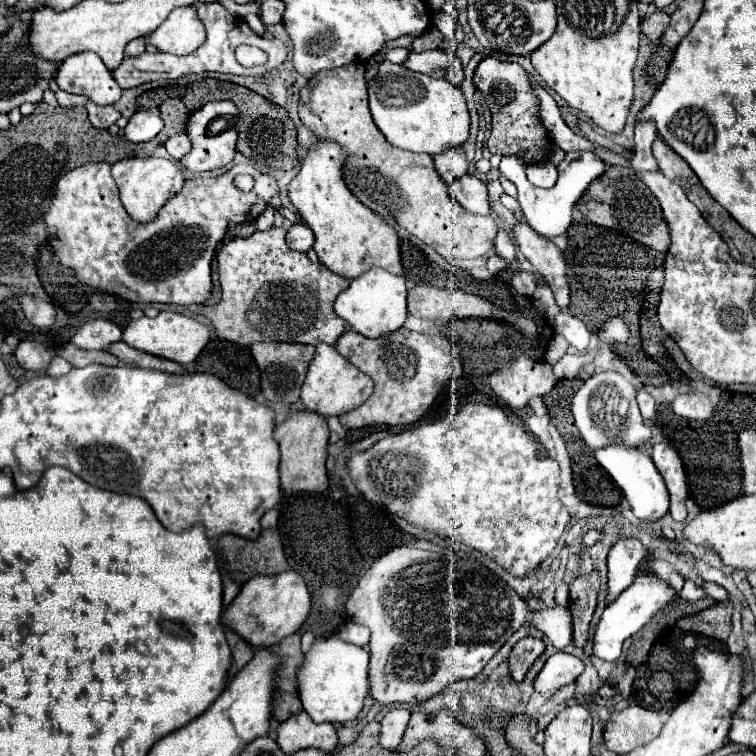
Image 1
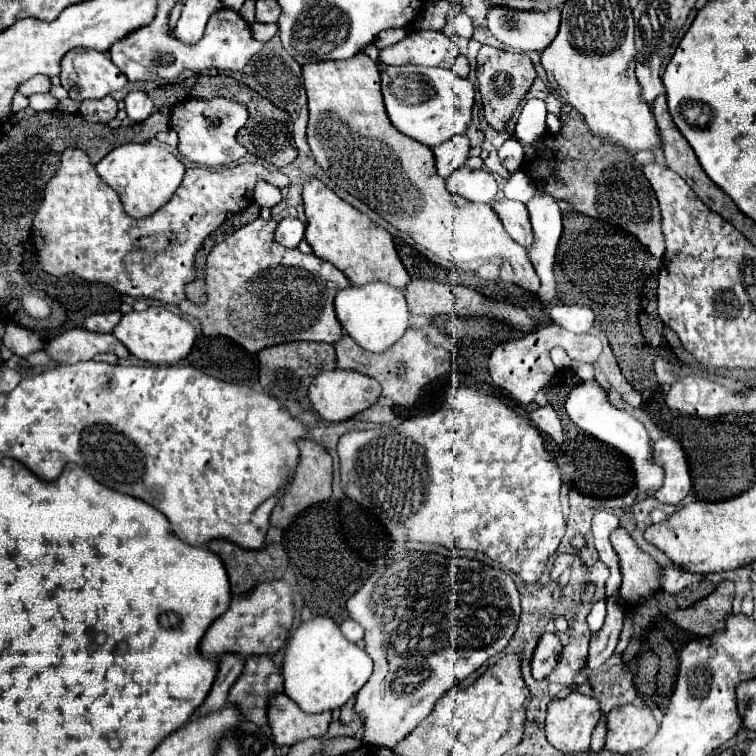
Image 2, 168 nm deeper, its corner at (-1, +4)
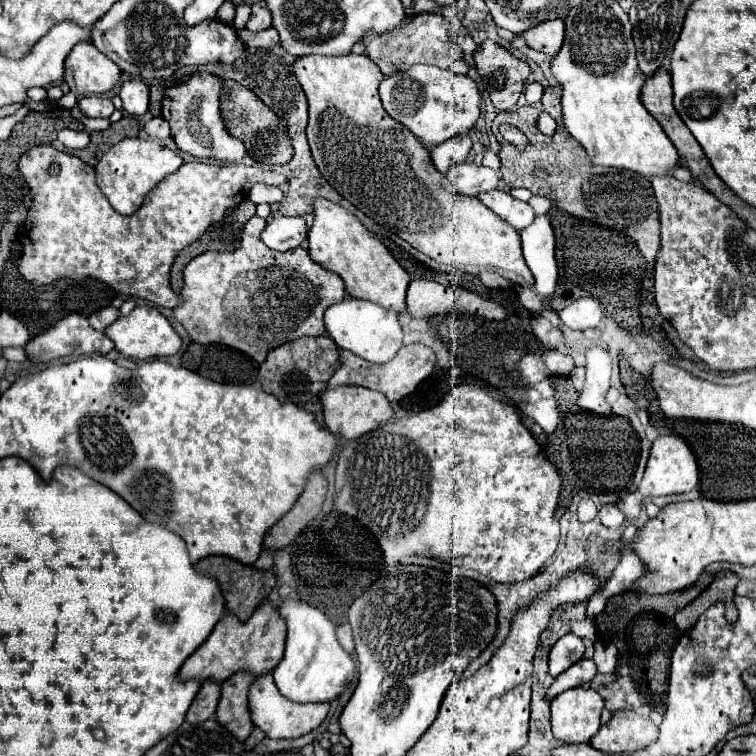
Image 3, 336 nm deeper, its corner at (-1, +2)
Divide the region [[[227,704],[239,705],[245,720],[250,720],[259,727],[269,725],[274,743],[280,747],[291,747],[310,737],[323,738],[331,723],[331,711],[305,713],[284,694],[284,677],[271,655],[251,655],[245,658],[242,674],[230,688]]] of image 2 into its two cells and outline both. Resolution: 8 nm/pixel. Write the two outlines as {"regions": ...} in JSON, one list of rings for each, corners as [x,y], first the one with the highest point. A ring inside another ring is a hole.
{"regions":[[[[251,655],[245,658],[242,674],[228,694],[227,704],[239,705],[245,720],[259,727],[269,725],[270,698],[284,694],[284,677],[271,655]]],[[[286,694],[270,698],[269,726],[273,740],[280,747],[291,747],[310,737],[323,738],[331,723],[331,711],[308,714]]]]}

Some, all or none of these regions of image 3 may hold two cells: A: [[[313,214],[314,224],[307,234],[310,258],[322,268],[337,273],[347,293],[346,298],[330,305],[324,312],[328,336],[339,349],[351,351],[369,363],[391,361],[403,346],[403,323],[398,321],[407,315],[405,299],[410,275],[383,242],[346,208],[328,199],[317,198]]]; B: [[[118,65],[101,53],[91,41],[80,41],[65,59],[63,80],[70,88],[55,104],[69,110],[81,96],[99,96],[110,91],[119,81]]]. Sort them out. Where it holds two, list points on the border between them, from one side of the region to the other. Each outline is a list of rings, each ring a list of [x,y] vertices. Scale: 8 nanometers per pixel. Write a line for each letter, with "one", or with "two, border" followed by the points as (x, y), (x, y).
A: two, border (347, 296), (364, 298), (379, 303), (386, 308), (392, 309), (401, 317)
B: one

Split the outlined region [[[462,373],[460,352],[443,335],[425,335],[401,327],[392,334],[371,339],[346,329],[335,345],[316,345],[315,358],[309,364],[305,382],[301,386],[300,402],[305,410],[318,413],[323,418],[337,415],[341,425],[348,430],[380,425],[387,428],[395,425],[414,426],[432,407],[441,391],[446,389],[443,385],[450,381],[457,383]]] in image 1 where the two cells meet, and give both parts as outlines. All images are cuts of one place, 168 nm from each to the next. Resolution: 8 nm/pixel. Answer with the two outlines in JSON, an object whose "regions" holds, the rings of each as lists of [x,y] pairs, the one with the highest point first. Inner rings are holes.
{"regions":[[[[401,327],[392,334],[380,338],[365,338],[357,331],[346,329],[334,345],[338,354],[345,357],[357,369],[373,379],[374,392],[367,402],[338,416],[341,425],[348,430],[368,428],[368,426],[414,426],[422,419],[432,404],[445,390],[445,383],[458,382],[463,366],[460,352],[443,335],[425,333]]],[[[319,343],[316,345],[315,358],[309,364],[305,382],[301,386],[300,402],[305,410],[318,413],[323,418],[341,416],[367,402],[374,392],[373,385],[373,379],[338,354],[334,345]]]]}

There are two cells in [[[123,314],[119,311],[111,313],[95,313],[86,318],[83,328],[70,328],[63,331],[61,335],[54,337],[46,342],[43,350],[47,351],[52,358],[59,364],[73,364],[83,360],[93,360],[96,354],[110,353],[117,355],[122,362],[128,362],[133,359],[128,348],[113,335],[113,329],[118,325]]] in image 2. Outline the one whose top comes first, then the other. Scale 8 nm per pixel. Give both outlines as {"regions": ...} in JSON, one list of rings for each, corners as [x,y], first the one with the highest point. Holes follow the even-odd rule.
{"regions":[[[[119,311],[95,313],[86,318],[83,329],[94,333],[113,333],[114,327],[118,325],[122,316],[123,314]]],[[[70,328],[46,342],[47,351],[59,364],[93,360],[96,354],[117,355],[122,362],[133,359],[128,348],[113,333],[94,333],[83,328]]]]}

